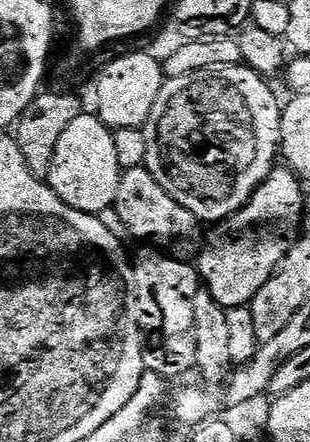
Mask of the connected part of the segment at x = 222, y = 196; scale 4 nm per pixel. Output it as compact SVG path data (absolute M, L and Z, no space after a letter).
M243 63L224 64L207 70L195 70L191 74L183 74L183 78L168 78L162 83L159 98L155 98L155 106L151 106L151 114L143 126L145 141L147 142L147 158L143 167L152 174L155 182L159 182L159 186L163 186L163 190L167 190L167 194L171 194L171 198L175 198L175 202L179 202L179 206L191 210L191 214L195 214L197 220L222 222L235 216L248 204L253 192L274 169L275 161L273 159L278 159L281 146L281 109L283 104L282 101L277 101L277 96L269 84L271 83L266 77L246 67Z

